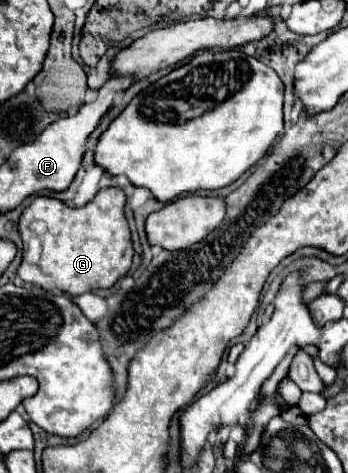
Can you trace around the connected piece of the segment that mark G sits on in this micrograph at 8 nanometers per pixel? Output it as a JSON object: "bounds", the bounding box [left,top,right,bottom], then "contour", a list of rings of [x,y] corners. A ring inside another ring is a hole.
{"bounds":[17,188,133,296],"contour":[[[105,188],[83,208],[69,208],[57,198],[37,196],[19,218],[23,240],[23,262],[17,276],[23,282],[45,290],[57,288],[63,294],[79,296],[97,288],[111,288],[127,274],[133,260],[131,232],[125,220],[125,194],[119,188]],[[33,238],[41,242],[41,254],[33,262]]]}

